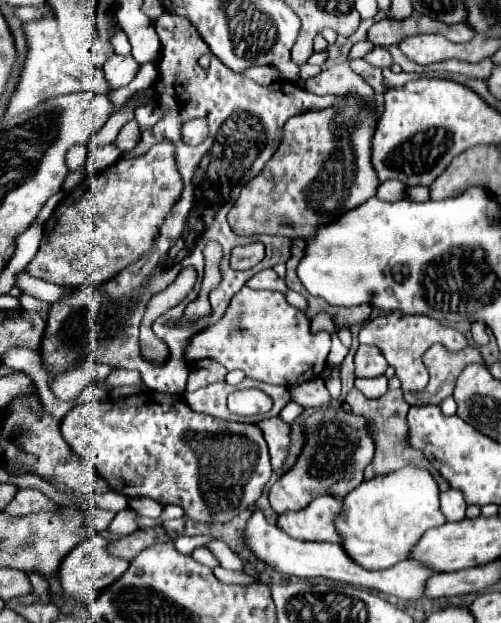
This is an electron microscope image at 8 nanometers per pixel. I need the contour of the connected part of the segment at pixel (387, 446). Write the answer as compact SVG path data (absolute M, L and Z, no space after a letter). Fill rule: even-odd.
M352 388L348 394L346 394L346 402L352 406L352 410L358 414L358 412L364 412L366 416L366 422L368 422L368 432L372 434L372 440L376 444L376 454L374 454L374 460L370 462L370 466L366 466L364 470L364 478L370 480L378 474L390 474L402 466L408 466L408 464L414 464L418 468L426 468L440 484L442 484L442 474L438 470L434 470L434 466L424 458L424 454L412 446L408 446L408 422L406 422L406 414L408 414L408 408L410 404L406 404L404 396L402 396L402 390L390 390L386 392L384 396L380 398L370 399L366 398L360 390Z

